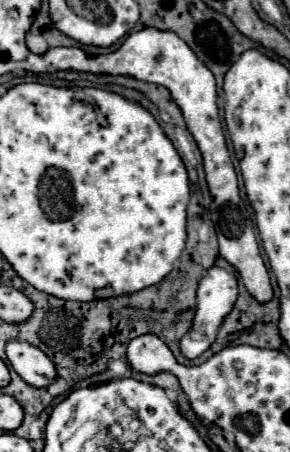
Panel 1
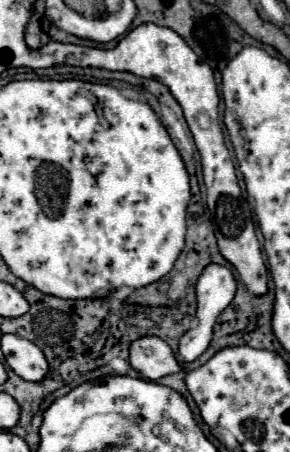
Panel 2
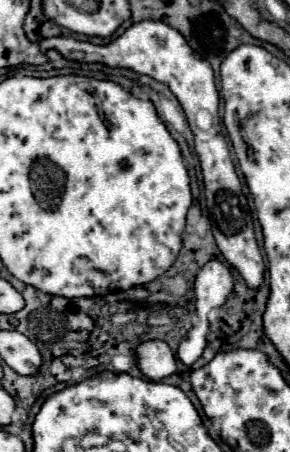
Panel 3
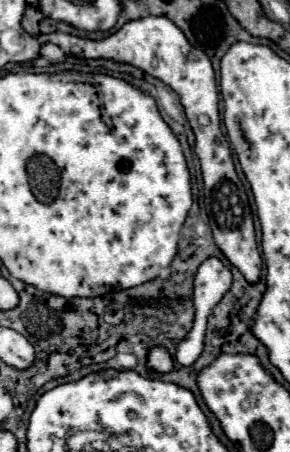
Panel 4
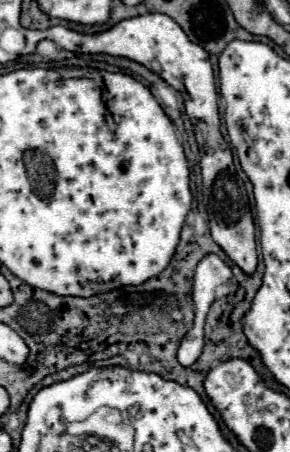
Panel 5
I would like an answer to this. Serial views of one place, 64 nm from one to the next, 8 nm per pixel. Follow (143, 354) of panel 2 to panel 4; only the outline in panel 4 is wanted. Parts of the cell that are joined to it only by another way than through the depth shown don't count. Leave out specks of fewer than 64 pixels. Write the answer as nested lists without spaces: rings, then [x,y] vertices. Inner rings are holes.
[[[152,346],[148,350],[148,360],[146,360],[146,366],[152,370],[152,372],[172,372],[174,368],[174,360],[170,358],[168,350],[164,346]]]

